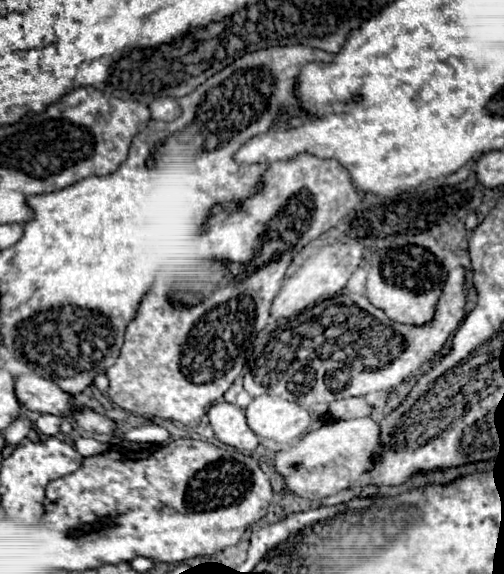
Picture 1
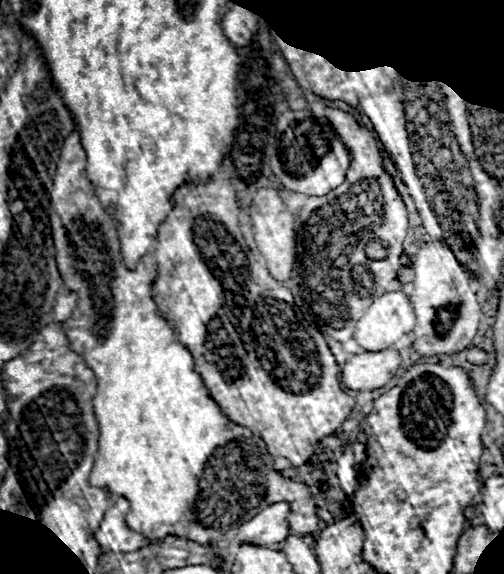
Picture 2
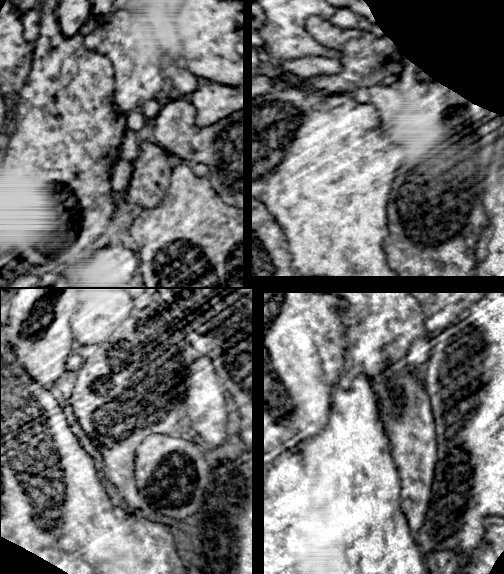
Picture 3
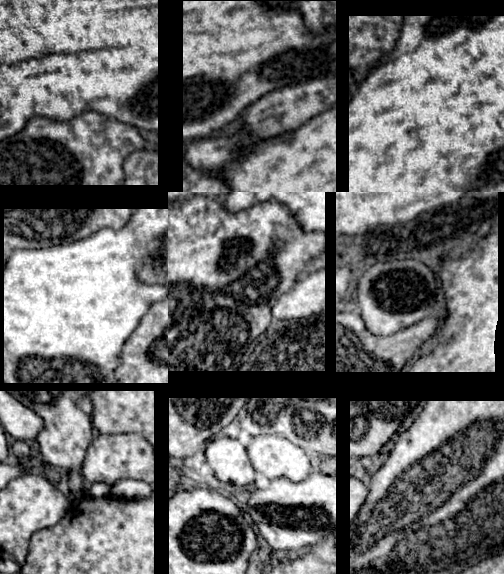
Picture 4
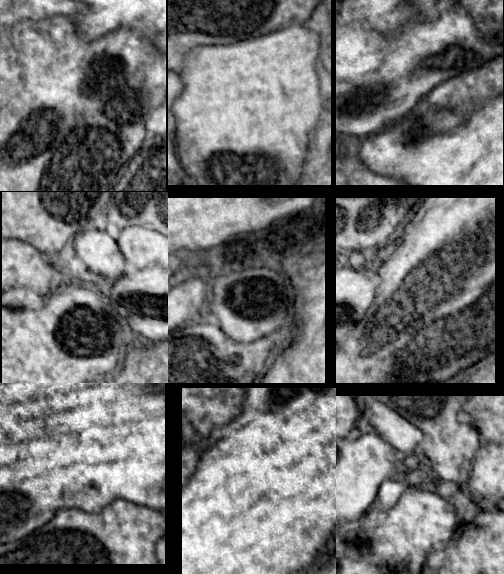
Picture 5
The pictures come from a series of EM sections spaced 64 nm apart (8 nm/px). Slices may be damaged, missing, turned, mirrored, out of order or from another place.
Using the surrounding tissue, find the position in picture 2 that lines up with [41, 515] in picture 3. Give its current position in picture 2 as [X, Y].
[431, 101]

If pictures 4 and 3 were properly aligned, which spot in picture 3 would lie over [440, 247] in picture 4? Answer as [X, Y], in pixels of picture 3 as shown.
[199, 536]

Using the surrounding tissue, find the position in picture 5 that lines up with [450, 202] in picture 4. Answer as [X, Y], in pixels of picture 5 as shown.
[303, 208]

